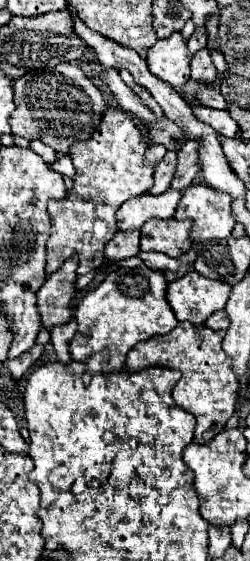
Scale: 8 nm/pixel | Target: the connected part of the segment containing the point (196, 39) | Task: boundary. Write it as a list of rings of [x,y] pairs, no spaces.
[[[195,30],[193,36],[187,40],[187,48],[189,48],[189,54],[197,54],[199,50],[203,50],[207,46],[207,34],[203,34],[203,30]]]

